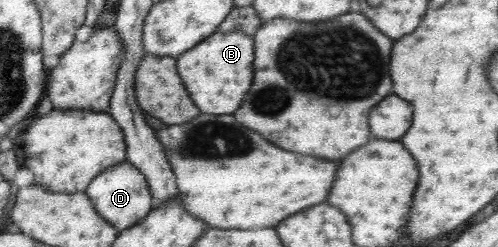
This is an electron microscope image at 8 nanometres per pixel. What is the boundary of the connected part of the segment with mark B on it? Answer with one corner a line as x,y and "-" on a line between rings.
216,30
196,46
198,48
192,47
190,52
178,58
178,70
182,72
182,80
186,80
186,88
190,88
190,96
194,96
194,104
198,104
204,114
232,114
252,84
253,37

